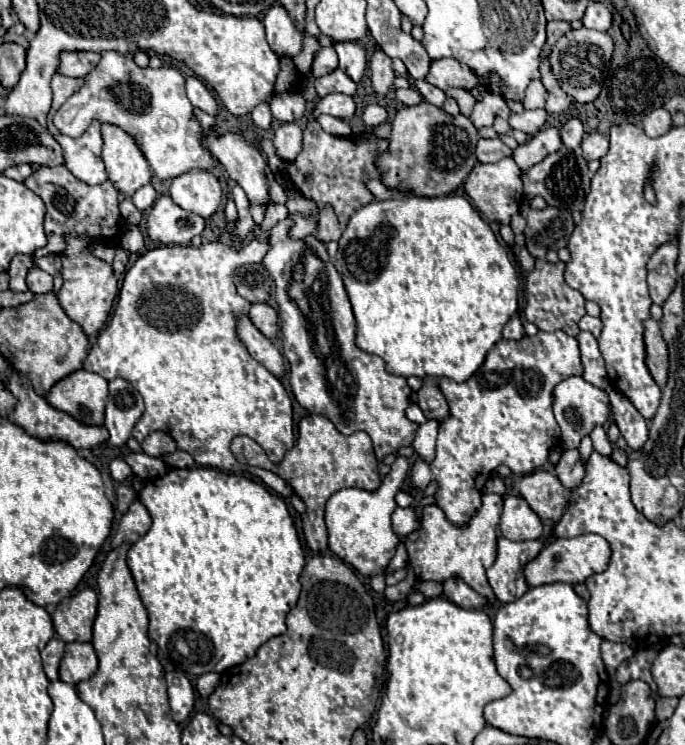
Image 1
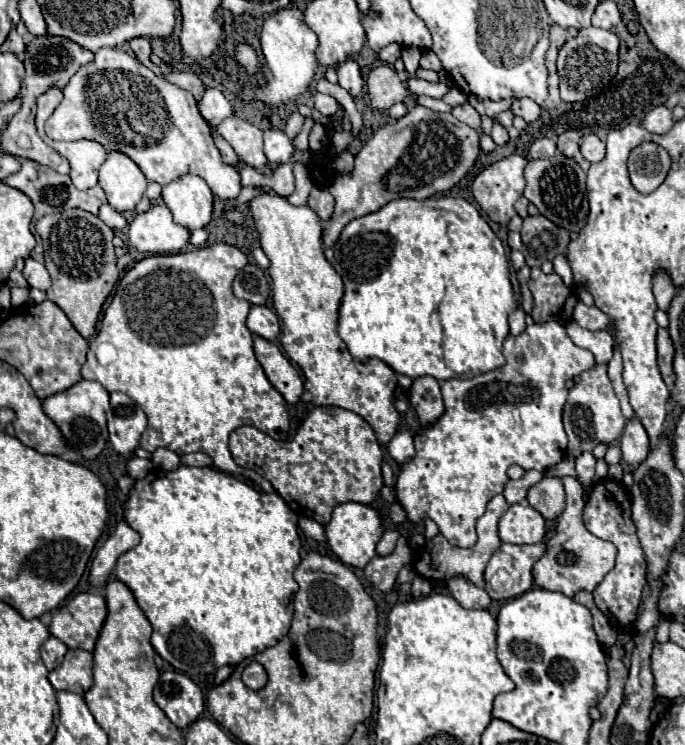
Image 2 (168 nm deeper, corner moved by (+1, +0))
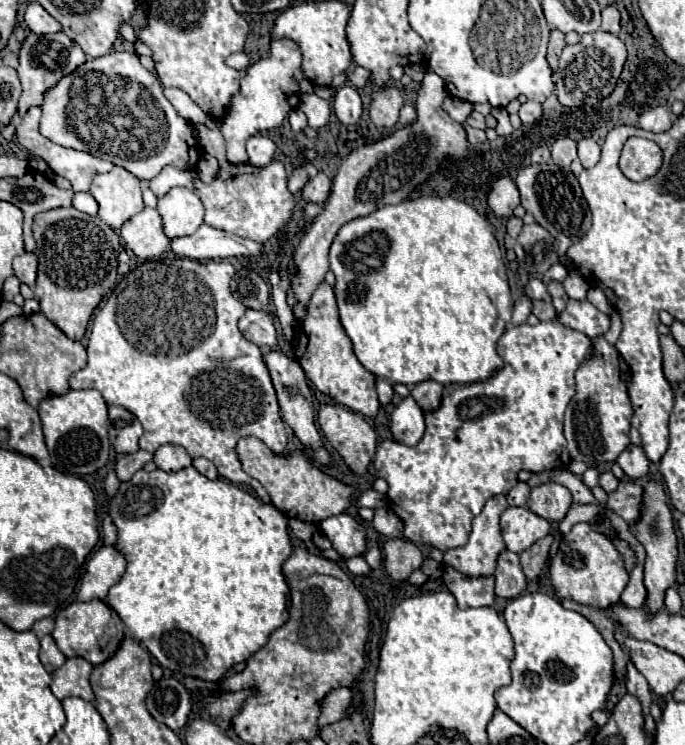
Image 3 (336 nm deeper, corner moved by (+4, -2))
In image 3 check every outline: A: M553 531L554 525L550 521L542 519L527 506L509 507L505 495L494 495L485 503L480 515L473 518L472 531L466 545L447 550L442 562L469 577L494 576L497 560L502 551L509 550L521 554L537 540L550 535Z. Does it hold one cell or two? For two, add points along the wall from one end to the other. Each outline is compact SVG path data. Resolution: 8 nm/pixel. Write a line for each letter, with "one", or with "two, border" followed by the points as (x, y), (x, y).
A: two, border (508, 506), (499, 517), (501, 535), (506, 549)

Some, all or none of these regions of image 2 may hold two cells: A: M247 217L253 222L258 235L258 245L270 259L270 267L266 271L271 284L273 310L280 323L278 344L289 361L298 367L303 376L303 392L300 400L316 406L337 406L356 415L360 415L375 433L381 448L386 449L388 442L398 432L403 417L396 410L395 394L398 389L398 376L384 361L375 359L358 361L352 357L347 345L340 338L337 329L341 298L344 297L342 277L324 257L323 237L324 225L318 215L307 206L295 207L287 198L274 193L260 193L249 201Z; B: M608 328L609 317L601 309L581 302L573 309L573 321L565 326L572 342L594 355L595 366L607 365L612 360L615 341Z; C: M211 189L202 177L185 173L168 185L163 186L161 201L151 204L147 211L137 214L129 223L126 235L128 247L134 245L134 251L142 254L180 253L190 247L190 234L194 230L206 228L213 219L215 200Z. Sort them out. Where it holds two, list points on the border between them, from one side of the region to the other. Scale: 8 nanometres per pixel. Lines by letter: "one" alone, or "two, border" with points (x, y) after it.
A: one
B: two, border (573, 320), (590, 330), (607, 329)
C: two, border (161, 201), (171, 212), (172, 218), (191, 231)

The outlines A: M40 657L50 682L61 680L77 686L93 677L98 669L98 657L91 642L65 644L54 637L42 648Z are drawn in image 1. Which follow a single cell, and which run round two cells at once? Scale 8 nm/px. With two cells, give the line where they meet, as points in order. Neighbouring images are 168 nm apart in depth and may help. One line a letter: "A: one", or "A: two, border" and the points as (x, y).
A: two, border (66, 644), (58, 667), (58, 679)

